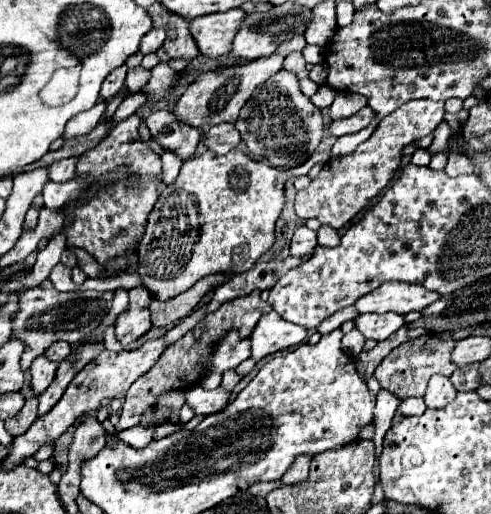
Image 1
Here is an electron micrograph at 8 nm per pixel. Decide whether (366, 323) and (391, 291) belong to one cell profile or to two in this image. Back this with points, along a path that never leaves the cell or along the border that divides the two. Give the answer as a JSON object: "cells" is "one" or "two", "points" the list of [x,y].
{"cells":"two","points":[[358,314],[387,314],[390,312],[395,312],[396,314],[401,314],[404,317]]}

